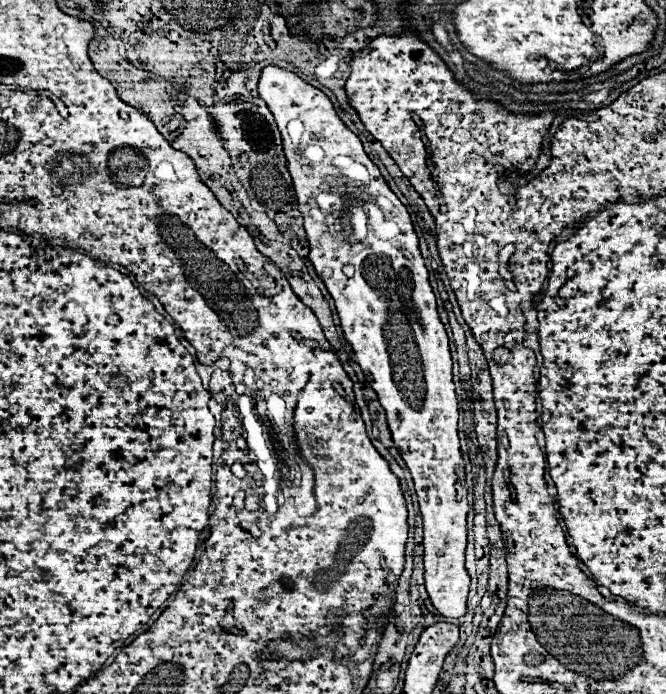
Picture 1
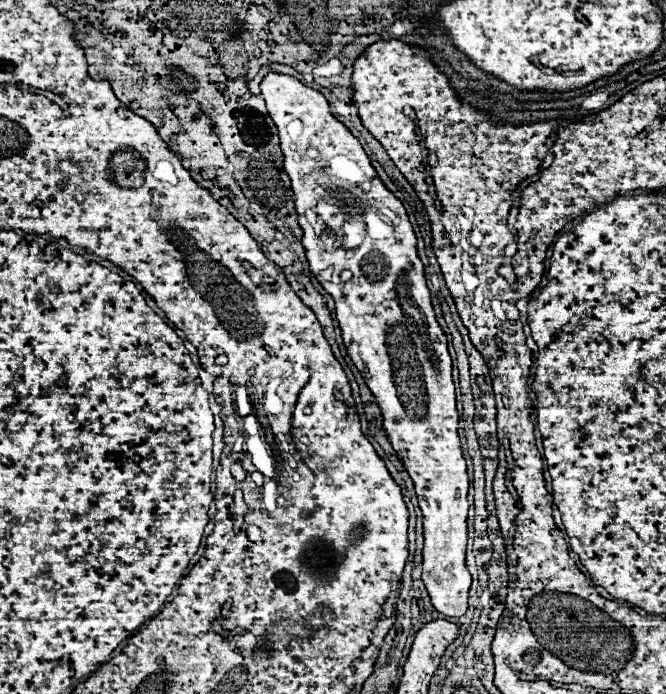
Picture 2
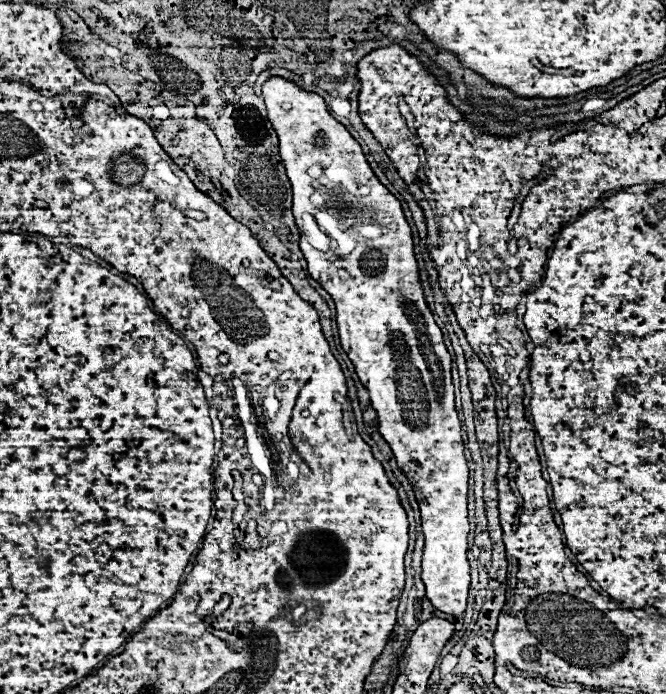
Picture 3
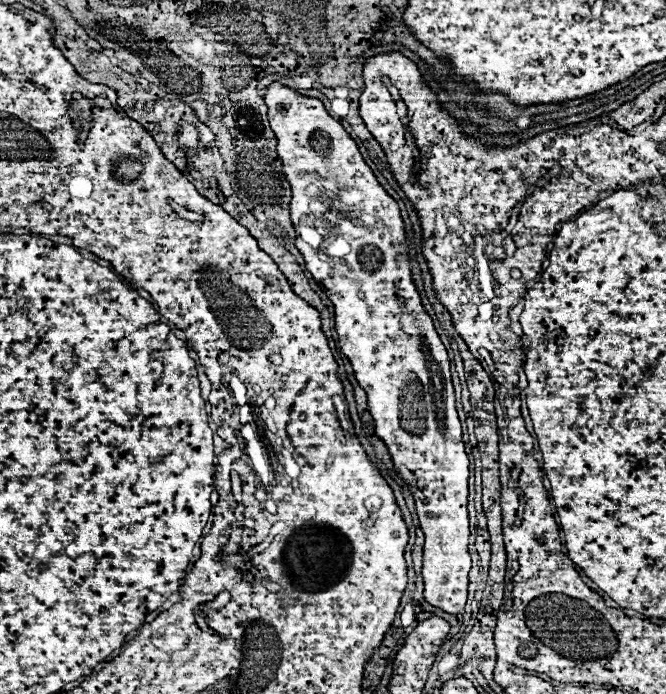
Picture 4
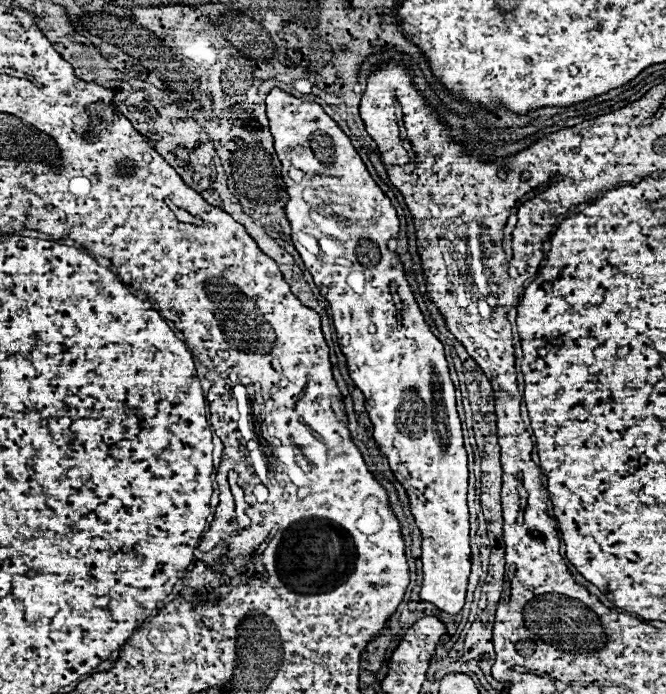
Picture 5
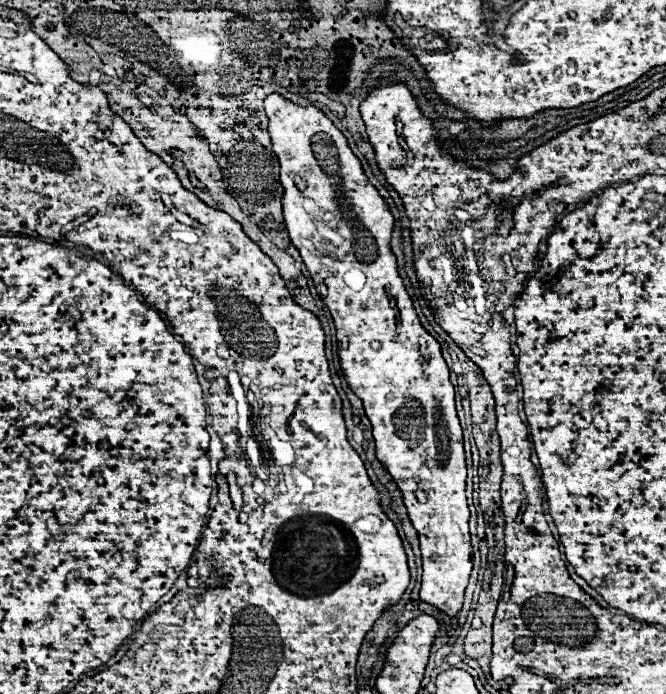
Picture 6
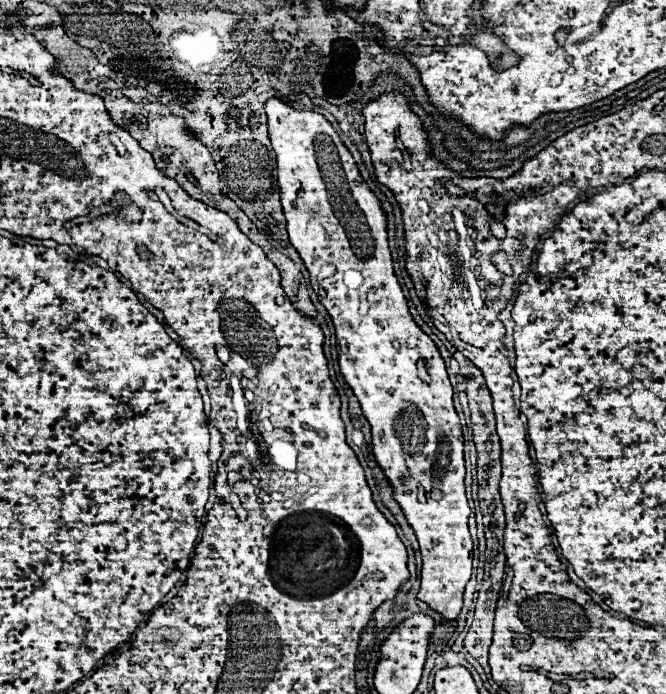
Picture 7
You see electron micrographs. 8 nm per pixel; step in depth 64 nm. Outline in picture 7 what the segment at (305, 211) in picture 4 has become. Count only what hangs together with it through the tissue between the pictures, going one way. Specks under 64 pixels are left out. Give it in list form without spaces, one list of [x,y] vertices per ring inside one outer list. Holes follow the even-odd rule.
[[[270,98],[266,102],[266,114],[268,114],[268,134],[272,140],[272,148],[276,152],[276,160],[278,160],[278,186],[280,186],[280,202],[282,202],[282,210],[284,216],[288,220],[288,234],[290,234],[290,244],[296,248],[296,252],[300,254],[300,258],[304,260],[304,266],[310,272],[310,284],[314,288],[314,292],[320,296],[322,306],[328,310],[334,328],[336,328],[336,338],[340,348],[340,372],[344,376],[344,380],[348,382],[348,386],[352,388],[352,392],[356,394],[362,412],[366,416],[366,420],[372,426],[372,448],[374,448],[374,456],[378,466],[382,468],[384,476],[388,478],[390,486],[394,488],[394,500],[400,504],[400,508],[404,510],[404,516],[408,520],[408,524],[414,528],[414,534],[420,542],[420,552],[422,552],[422,572],[420,572],[420,592],[418,592],[418,600],[426,602],[432,610],[436,610],[442,618],[446,620],[456,620],[460,610],[462,610],[462,592],[466,582],[470,580],[470,570],[472,570],[472,538],[468,532],[468,516],[470,516],[470,506],[466,500],[466,492],[464,492],[464,454],[462,454],[462,428],[458,422],[458,414],[452,406],[452,384],[448,380],[446,374],[446,366],[444,360],[436,348],[436,344],[430,340],[430,336],[426,336],[416,322],[412,320],[408,306],[406,306],[406,298],[402,294],[402,288],[394,276],[394,268],[392,268],[392,256],[388,250],[388,236],[386,236],[386,216],[380,208],[378,198],[370,192],[370,188],[366,186],[366,182],[362,180],[356,162],[352,158],[352,154],[346,150],[346,146],[342,144],[342,140],[338,138],[338,134],[334,132],[334,128],[330,126],[330,122],[312,110],[294,110],[290,106],[286,106],[284,102]]]

